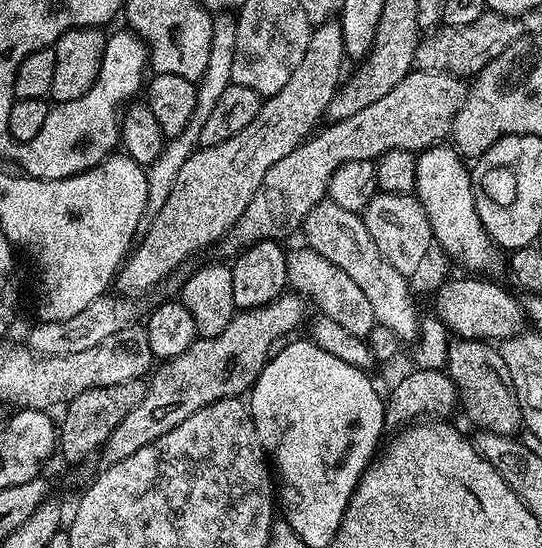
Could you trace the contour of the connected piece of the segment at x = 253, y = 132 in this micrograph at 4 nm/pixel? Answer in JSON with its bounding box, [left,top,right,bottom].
[117,22,345,297]

